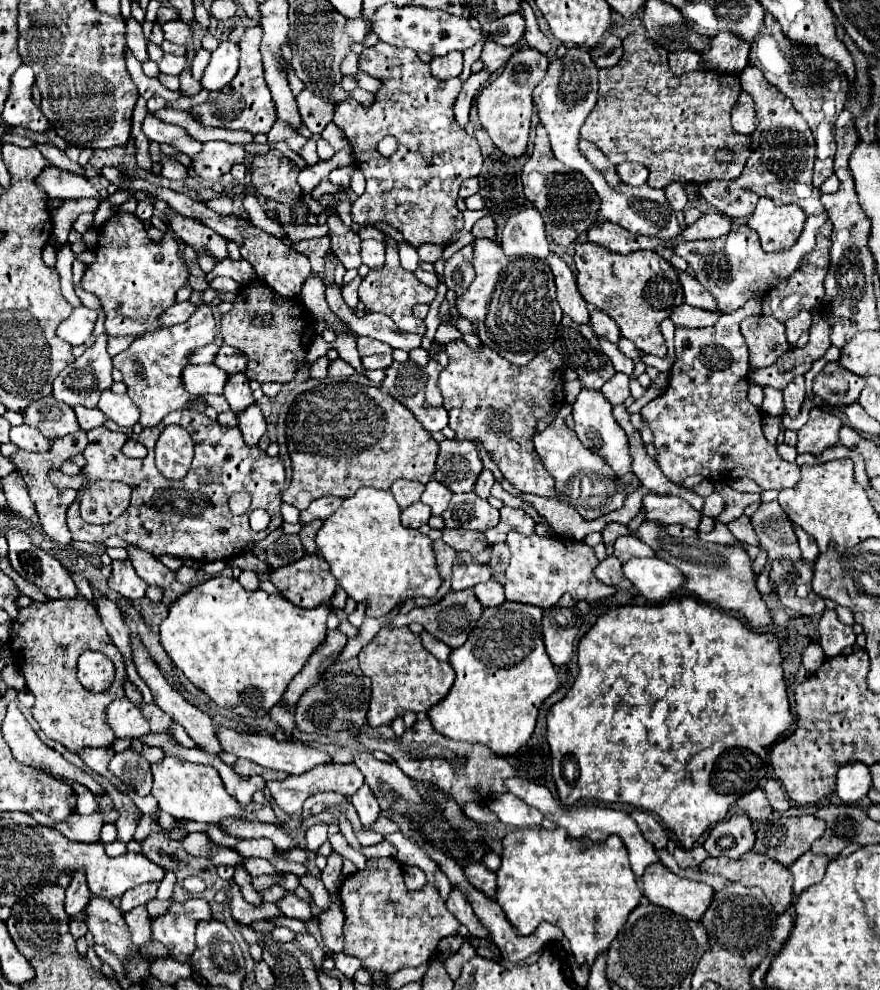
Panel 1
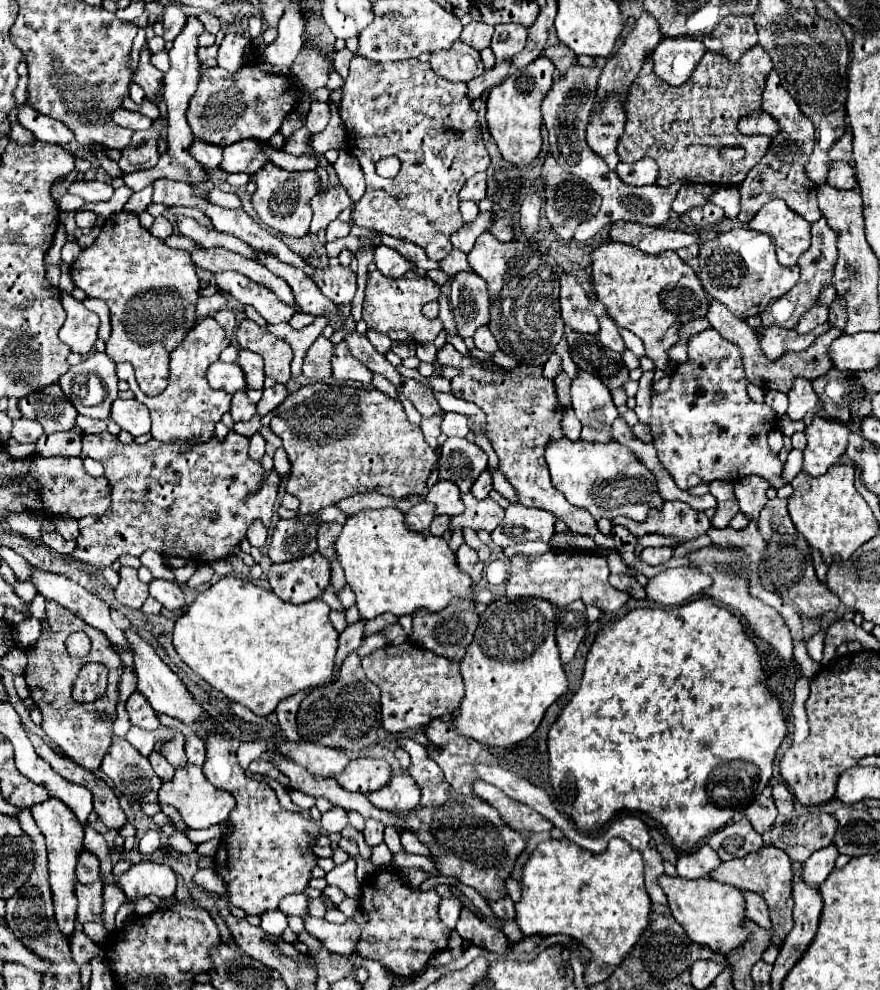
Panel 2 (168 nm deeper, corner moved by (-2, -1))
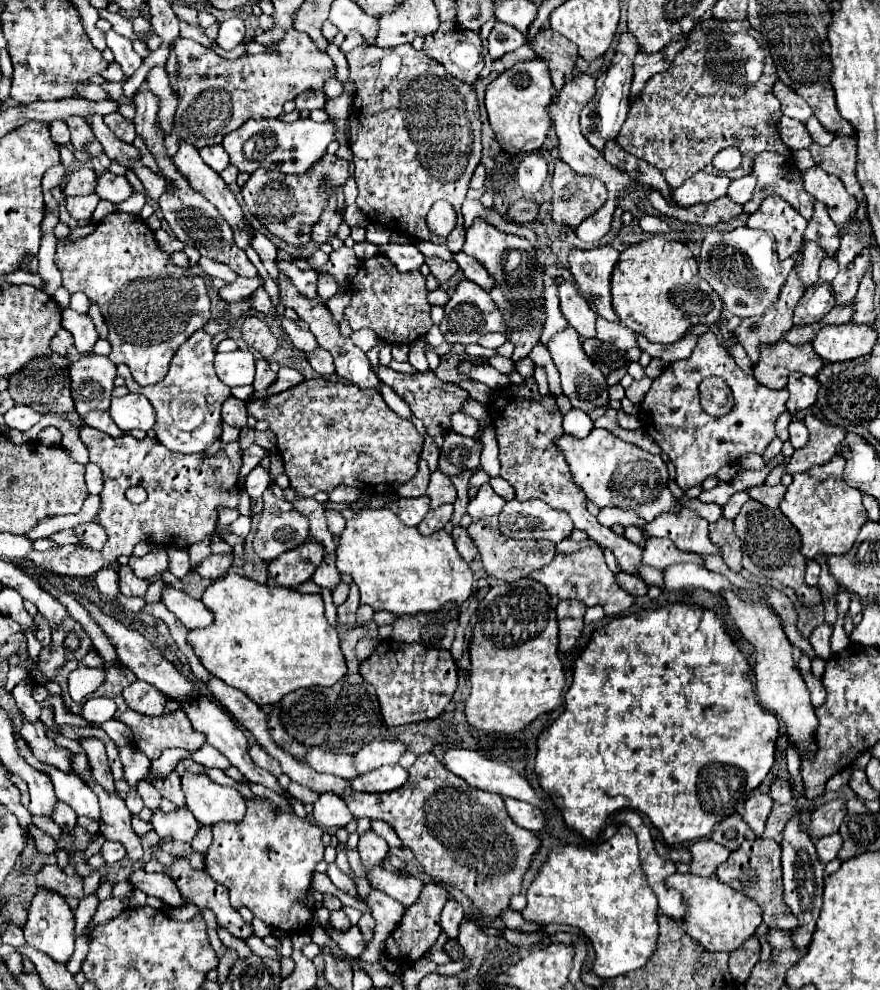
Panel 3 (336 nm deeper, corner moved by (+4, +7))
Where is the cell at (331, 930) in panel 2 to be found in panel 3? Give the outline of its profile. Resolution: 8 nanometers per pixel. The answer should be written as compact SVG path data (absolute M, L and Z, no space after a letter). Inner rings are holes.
M351 926L347 932L339 932L335 928L325 928L327 934L353 958L359 958L365 950L365 942L363 942L363 936L359 932L357 926Z

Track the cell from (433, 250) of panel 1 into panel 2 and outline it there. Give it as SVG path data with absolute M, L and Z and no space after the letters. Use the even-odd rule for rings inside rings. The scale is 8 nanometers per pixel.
M453 248L451 254L439 262L439 266L441 266L441 270L447 272L449 276L455 276L457 272L463 272L463 270L471 270L469 264L467 264L465 252L461 252L461 250L457 250L457 248Z

